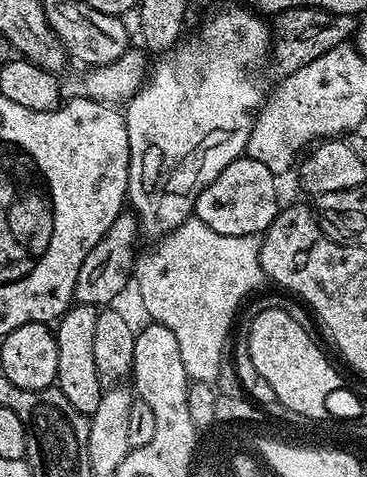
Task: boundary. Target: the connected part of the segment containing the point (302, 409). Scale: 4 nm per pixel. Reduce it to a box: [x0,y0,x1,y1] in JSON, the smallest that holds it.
[245,310,341,422]

